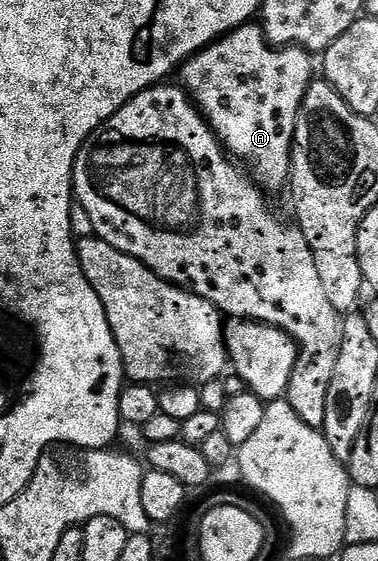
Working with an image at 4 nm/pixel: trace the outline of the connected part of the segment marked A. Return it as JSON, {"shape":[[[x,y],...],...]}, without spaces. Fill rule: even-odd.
{"shape":[[[248,24],[218,38],[213,45],[188,58],[181,67],[182,85],[199,107],[199,113],[207,119],[208,126],[227,152],[246,167],[250,177],[264,191],[272,192],[282,186],[284,189],[291,177],[291,145],[295,143],[301,100],[305,100],[305,92],[313,81],[311,61],[313,58],[308,51],[299,46],[276,48],[263,35],[262,25]]]}

